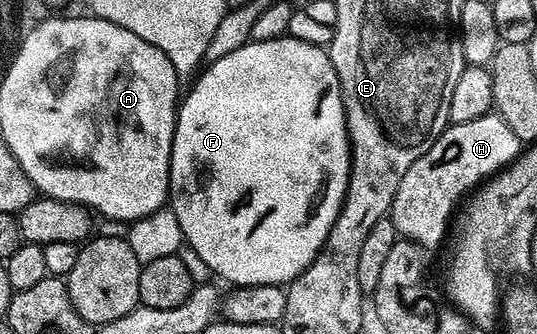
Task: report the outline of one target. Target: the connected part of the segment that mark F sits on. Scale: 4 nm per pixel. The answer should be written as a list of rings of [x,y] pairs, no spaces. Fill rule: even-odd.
[[[289,37],[260,41],[259,43],[251,41],[240,49],[228,53],[228,57],[213,60],[209,66],[193,80],[193,82],[195,81],[194,88],[187,95],[185,92],[178,109],[178,124],[174,130],[172,157],[170,158],[168,206],[180,220],[185,246],[194,250],[195,257],[212,274],[227,279],[234,287],[272,285],[273,283],[288,285],[297,275],[302,275],[304,269],[308,269],[308,265],[314,263],[314,259],[320,253],[320,249],[340,213],[348,189],[350,134],[346,128],[346,110],[342,100],[340,77],[332,65],[327,48],[308,45],[308,41]]]

